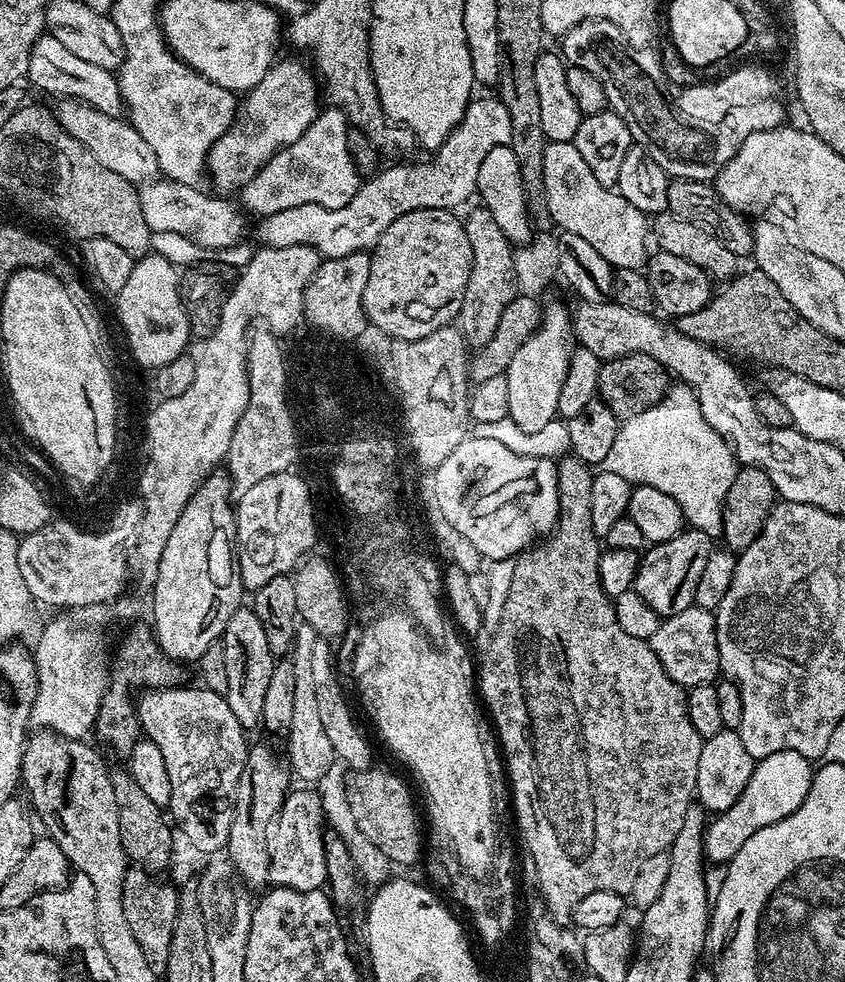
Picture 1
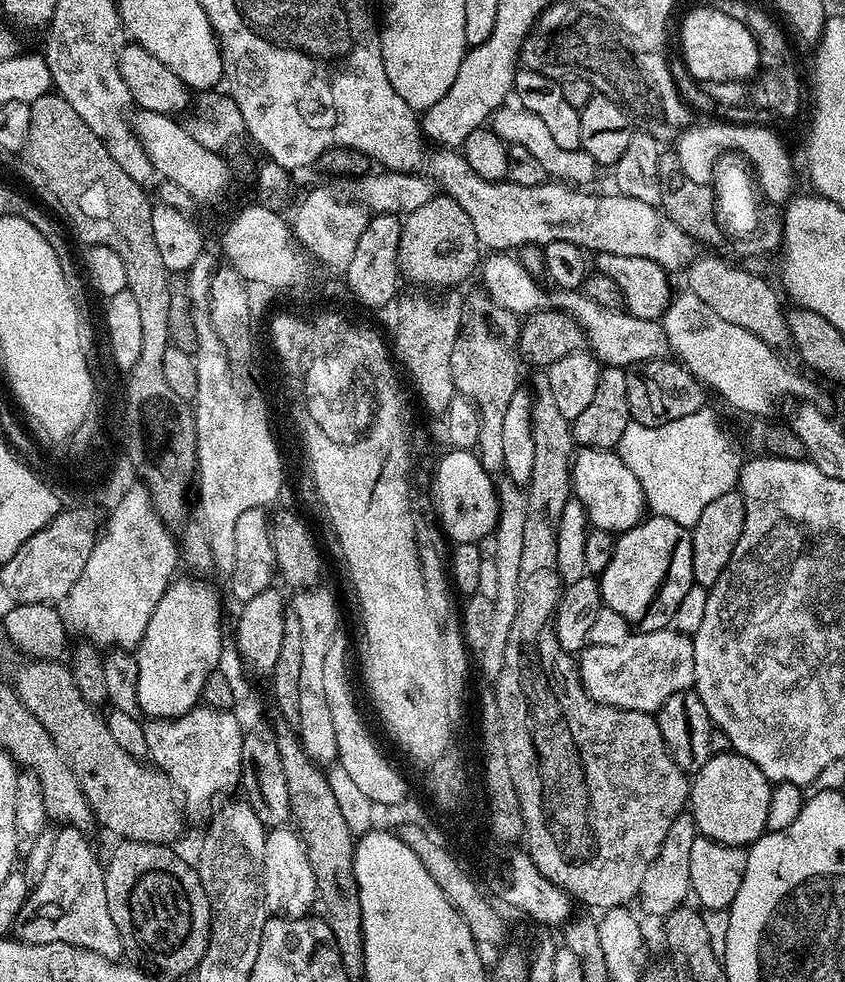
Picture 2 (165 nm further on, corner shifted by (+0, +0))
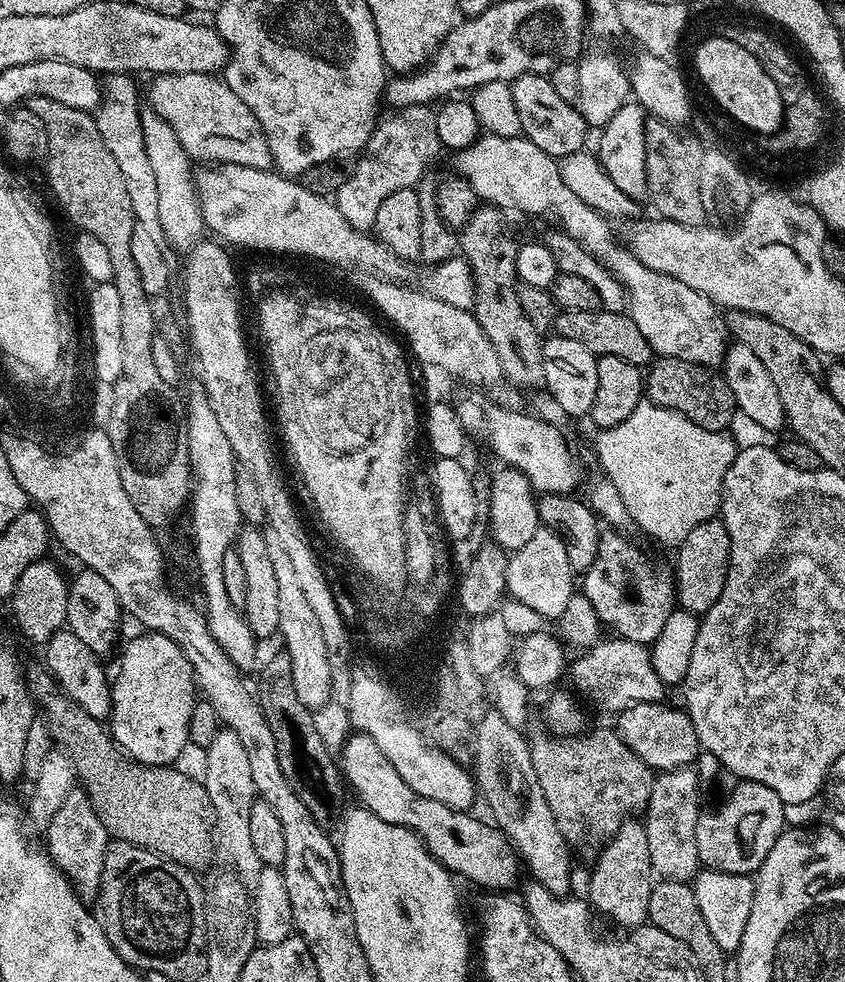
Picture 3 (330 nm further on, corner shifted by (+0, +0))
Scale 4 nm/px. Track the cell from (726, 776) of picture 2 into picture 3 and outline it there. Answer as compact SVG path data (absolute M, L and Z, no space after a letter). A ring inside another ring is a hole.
M753 780L737 783L737 788L717 808L701 811L694 838L698 858L705 869L725 872L727 876L748 876L760 871L766 854L786 830L783 808L785 803L770 790Z

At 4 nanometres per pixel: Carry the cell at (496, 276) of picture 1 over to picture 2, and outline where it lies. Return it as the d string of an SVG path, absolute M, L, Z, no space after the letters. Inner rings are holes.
M478 290L465 299L464 310L461 314L461 328L450 353L450 374L454 378L457 393L473 404L478 414L478 442L474 449L480 458L480 464L490 474L504 472L502 458L502 425L506 418L506 406L510 406L510 398L518 387L516 381L516 360L518 361L518 339L520 337L521 321L518 316L500 305L496 305L491 297Z

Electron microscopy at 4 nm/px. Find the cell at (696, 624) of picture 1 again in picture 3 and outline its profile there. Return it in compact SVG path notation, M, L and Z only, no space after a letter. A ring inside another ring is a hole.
M619 638L601 639L592 648L581 651L576 661L571 661L572 684L581 697L597 704L604 712L619 714L635 704L654 704L665 699L666 685L652 666L649 649L643 644Z

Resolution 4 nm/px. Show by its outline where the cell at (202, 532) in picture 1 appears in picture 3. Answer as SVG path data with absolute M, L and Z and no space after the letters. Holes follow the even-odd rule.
M145 631L144 636L140 636L137 640L132 640L124 648L124 657L120 660L120 673L114 676L114 683L111 685L112 690L112 714L110 718L110 731L112 739L116 741L116 747L124 753L125 756L131 758L135 763L145 765L149 768L162 768L172 766L177 763L176 759L184 752L184 747L189 747L190 741L188 731L190 730L190 714L194 710L198 699L198 685L196 678L192 674L192 663L188 661L188 656L179 644L175 644L169 636L164 636L161 632Z

